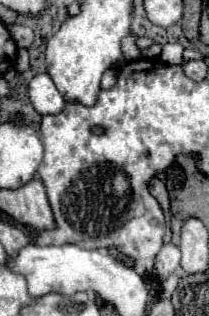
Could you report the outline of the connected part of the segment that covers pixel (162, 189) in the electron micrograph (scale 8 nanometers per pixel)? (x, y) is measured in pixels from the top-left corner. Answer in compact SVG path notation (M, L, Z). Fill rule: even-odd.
M153 178L150 182L149 192L157 198L157 202L159 202L165 219L171 219L171 207L170 207L170 199L168 191L166 190L165 183L158 178Z

